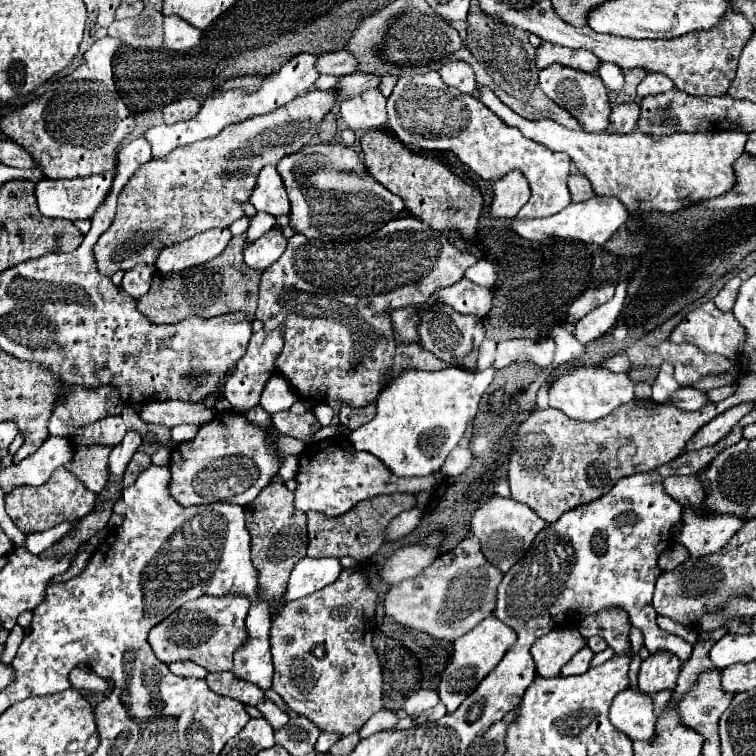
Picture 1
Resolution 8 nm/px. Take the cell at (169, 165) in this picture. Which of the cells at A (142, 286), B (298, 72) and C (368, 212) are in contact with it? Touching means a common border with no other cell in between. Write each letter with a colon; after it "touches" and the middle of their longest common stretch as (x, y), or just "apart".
A: touches (140, 264)
B: touches (232, 124)
C: touches (295, 152)

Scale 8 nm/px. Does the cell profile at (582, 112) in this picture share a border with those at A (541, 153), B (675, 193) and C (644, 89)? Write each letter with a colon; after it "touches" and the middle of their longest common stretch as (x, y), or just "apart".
A: apart
B: touches (593, 132)
C: apart

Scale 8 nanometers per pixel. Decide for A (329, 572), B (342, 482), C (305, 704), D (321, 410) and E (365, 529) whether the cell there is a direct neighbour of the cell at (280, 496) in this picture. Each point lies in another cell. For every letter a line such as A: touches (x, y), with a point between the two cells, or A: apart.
A: touches (289, 576)
B: touches (293, 504)
C: touches (280, 609)
D: apart
E: touches (307, 533)

